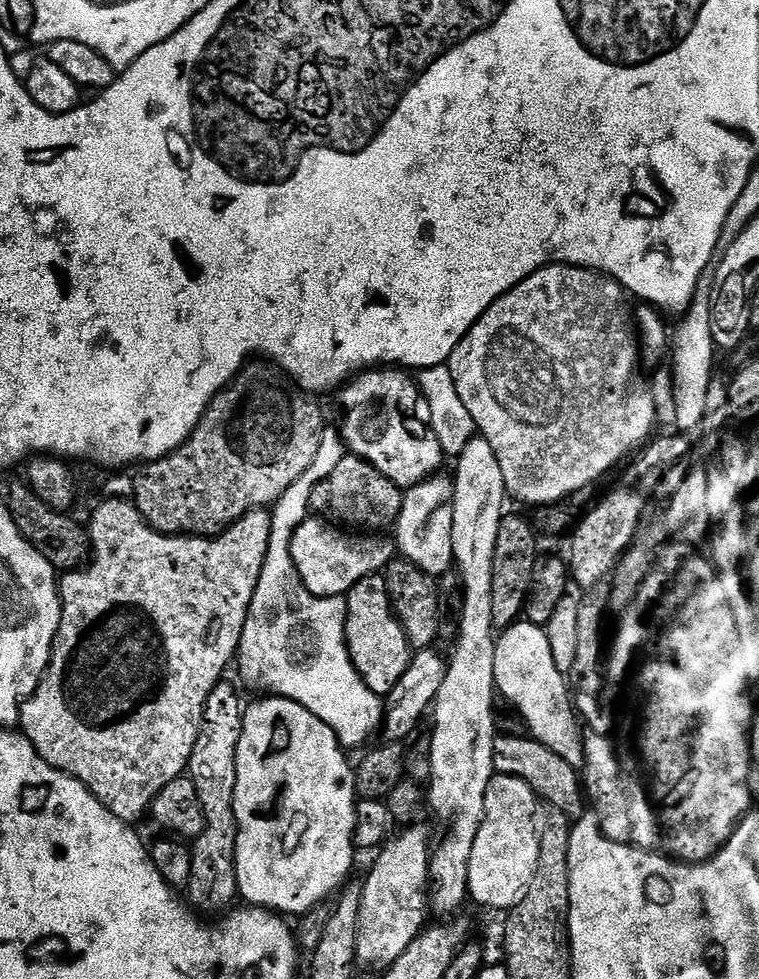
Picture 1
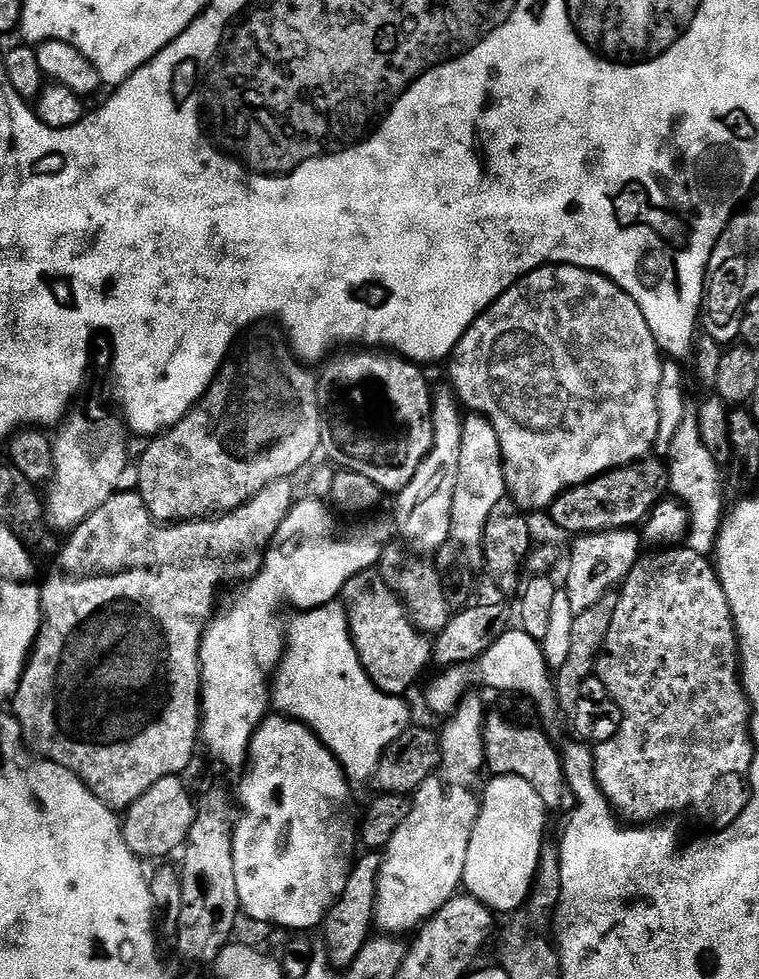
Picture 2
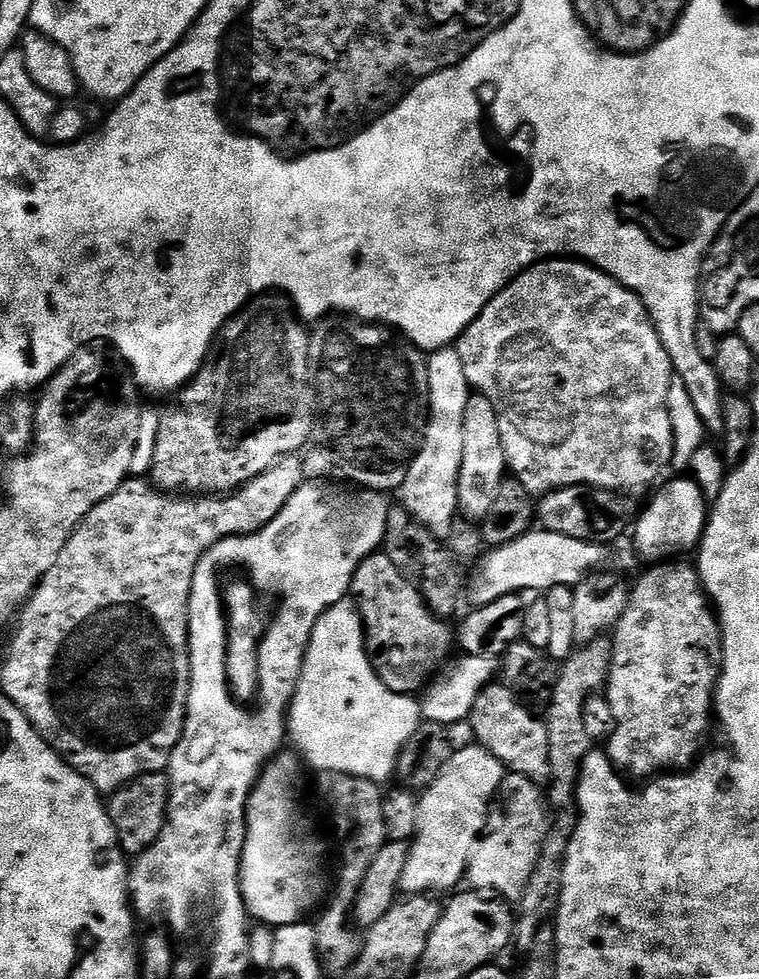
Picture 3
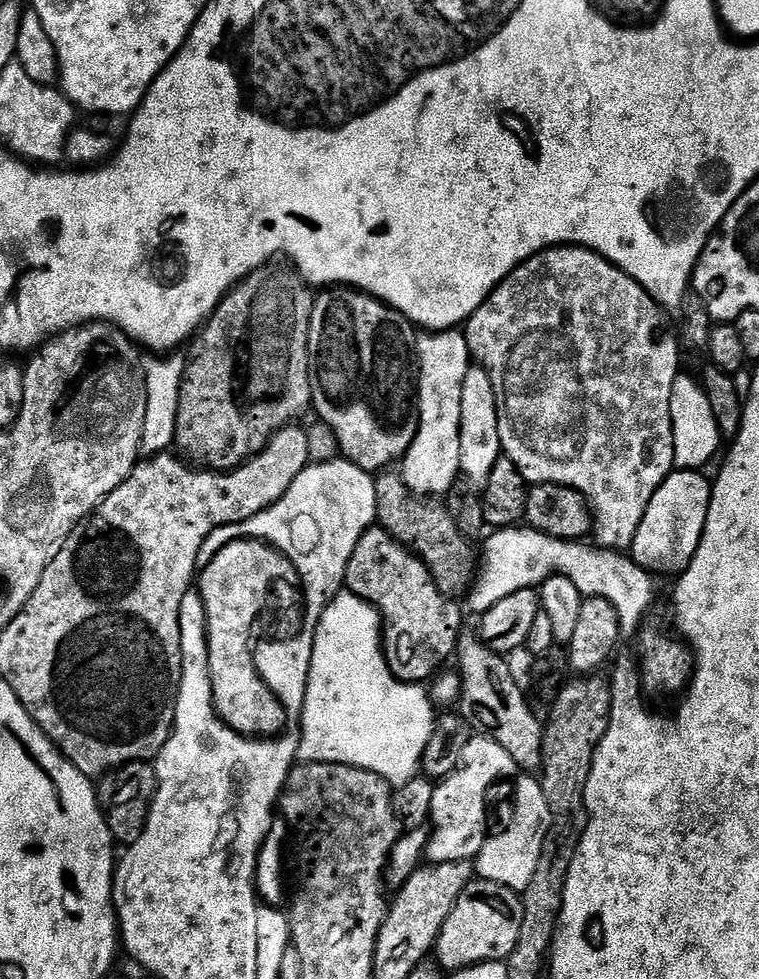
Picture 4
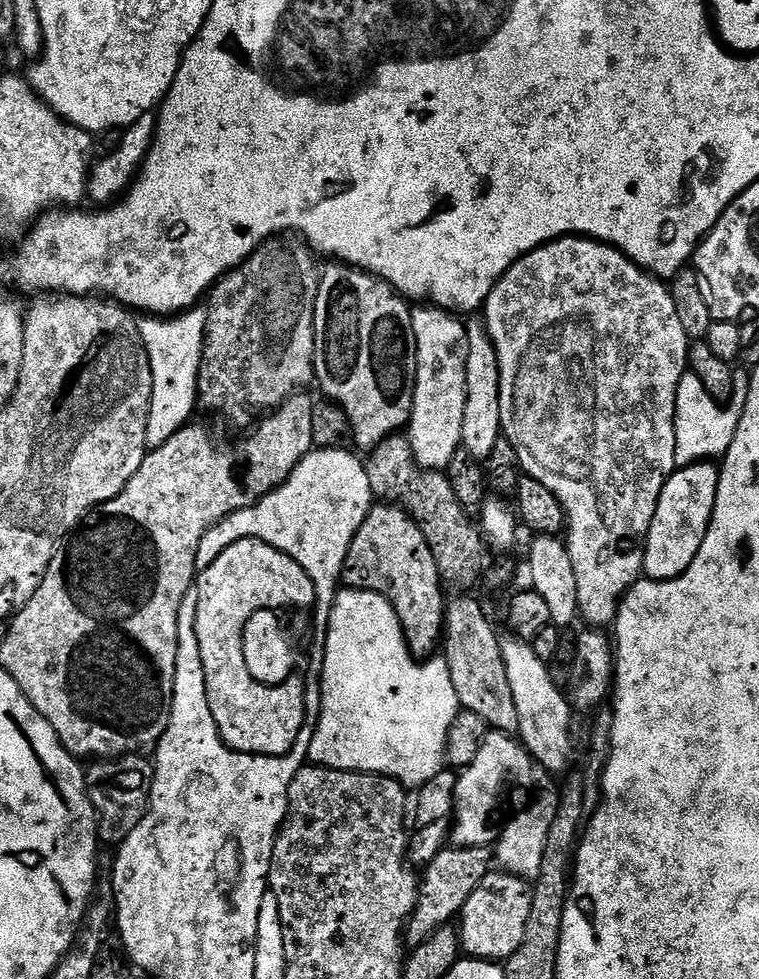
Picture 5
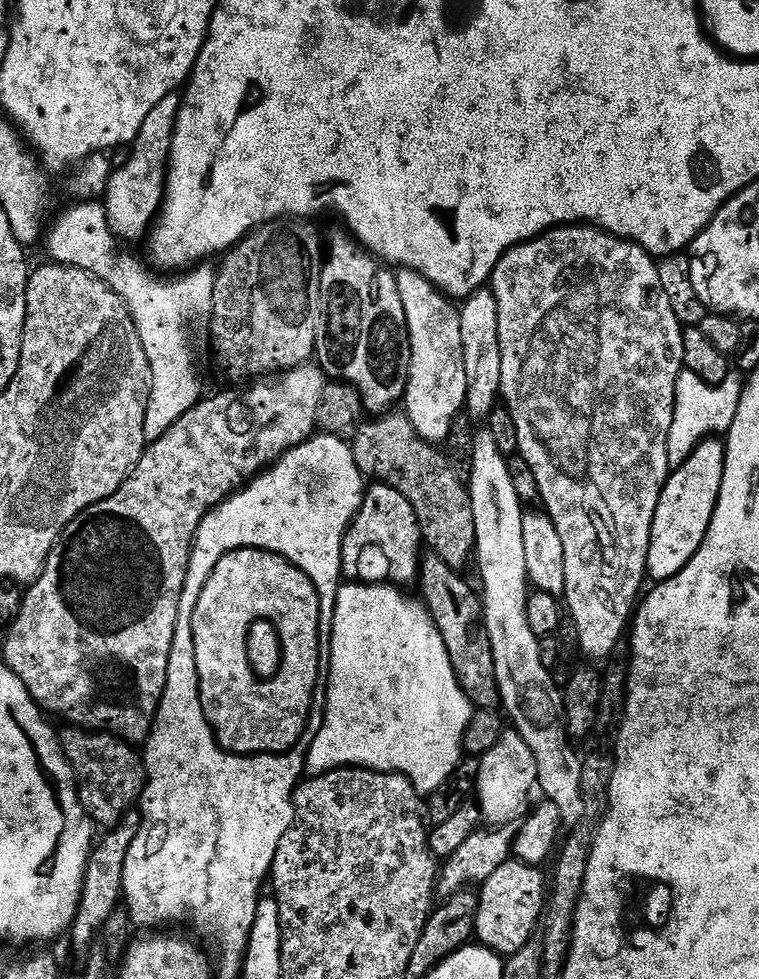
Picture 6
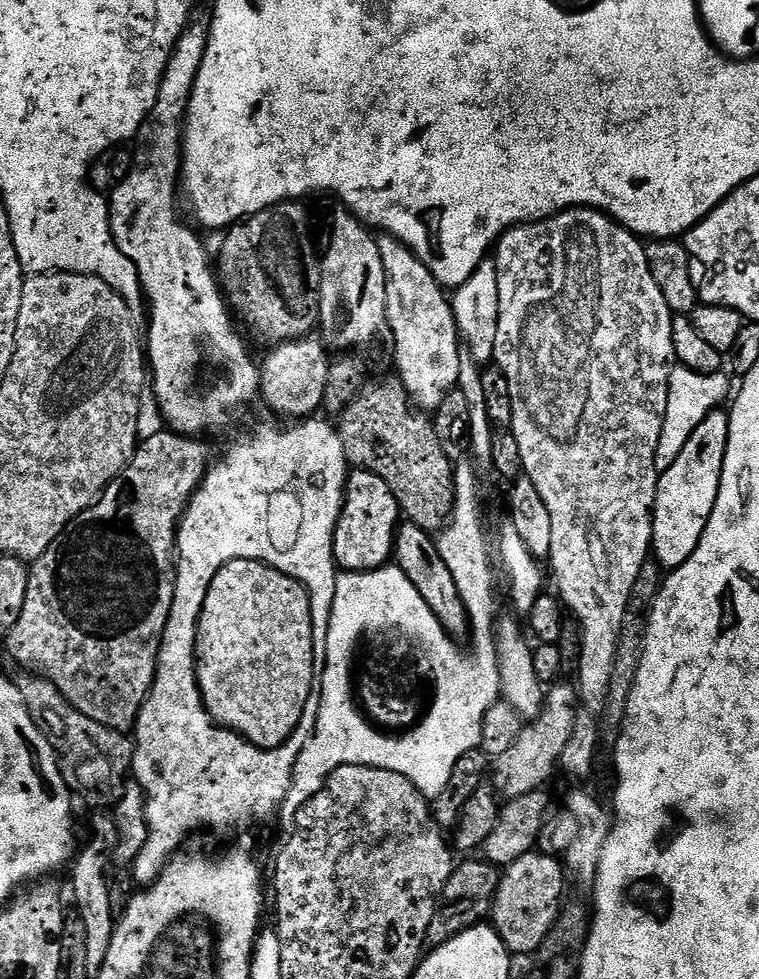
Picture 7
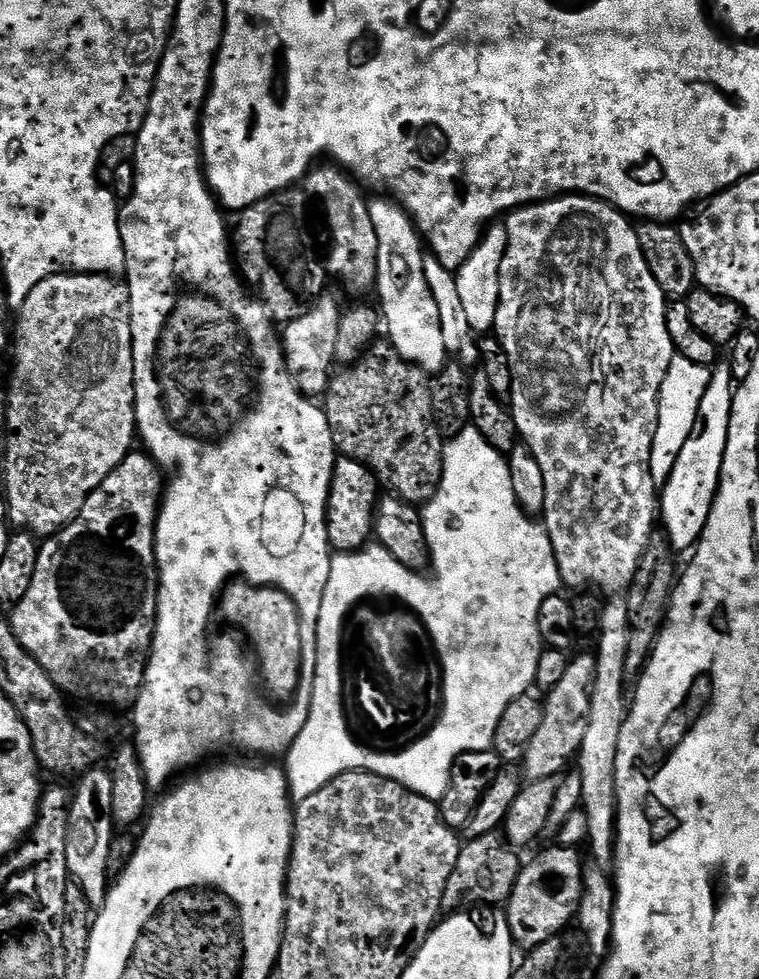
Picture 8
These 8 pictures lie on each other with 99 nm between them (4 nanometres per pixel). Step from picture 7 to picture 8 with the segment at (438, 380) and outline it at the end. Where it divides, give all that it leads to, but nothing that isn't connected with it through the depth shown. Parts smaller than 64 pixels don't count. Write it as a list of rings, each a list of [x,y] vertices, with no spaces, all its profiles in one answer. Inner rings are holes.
[[[395,199],[389,200],[372,200],[368,205],[370,210],[370,222],[374,222],[374,234],[378,238],[378,270],[376,271],[376,286],[375,291],[380,292],[380,304],[378,303],[379,311],[382,313],[382,324],[386,329],[388,327],[387,339],[390,341],[393,348],[396,349],[396,355],[408,361],[410,364],[417,364],[423,372],[435,374],[444,368],[445,364],[449,363],[450,355],[446,350],[446,345],[442,340],[442,322],[439,321],[438,305],[434,302],[434,296],[431,294],[430,286],[427,285],[426,274],[424,273],[423,262],[425,253],[422,251],[422,237],[416,230],[416,225],[412,222],[412,217],[409,216],[400,206]]]

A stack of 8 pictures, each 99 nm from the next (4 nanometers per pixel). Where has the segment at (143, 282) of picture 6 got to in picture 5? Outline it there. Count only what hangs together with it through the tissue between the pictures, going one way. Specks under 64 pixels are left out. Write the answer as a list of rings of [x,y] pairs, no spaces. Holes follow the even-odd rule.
[[[200,306],[189,308],[171,318],[148,314],[139,321],[140,337],[146,346],[150,370],[154,374],[154,394],[150,402],[150,418],[146,430],[149,449],[162,446],[170,438],[174,438],[174,434],[178,434],[178,430],[193,419],[192,411],[197,411],[196,387],[200,359],[204,353],[207,321],[207,311]]]

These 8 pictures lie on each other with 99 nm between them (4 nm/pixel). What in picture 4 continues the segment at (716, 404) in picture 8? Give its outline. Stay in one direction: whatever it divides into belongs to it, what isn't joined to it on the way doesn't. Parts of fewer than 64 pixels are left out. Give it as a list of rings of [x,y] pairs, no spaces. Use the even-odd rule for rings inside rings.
[[[676,470],[669,473],[655,492],[654,498],[647,504],[630,549],[631,559],[644,571],[650,574],[678,574],[687,567],[697,552],[704,536],[709,502],[712,498],[711,481],[707,481],[702,475],[704,474],[696,470]]]

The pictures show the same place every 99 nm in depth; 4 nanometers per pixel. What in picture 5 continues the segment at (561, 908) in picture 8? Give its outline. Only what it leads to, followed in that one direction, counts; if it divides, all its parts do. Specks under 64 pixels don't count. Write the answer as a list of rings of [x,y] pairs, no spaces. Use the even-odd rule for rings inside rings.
[[[493,870],[466,898],[466,906],[460,911],[458,927],[460,947],[469,957],[477,960],[506,962],[522,946],[526,934],[526,922],[530,919],[532,884],[521,876],[512,876],[503,870]]]

